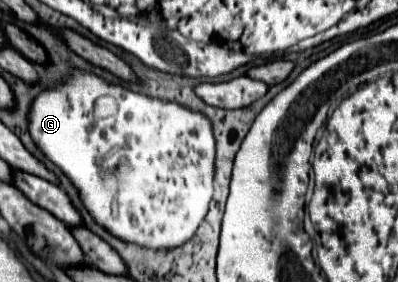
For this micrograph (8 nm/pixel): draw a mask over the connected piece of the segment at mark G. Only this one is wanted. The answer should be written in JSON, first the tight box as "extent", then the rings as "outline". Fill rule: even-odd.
{"extent":[28,67,216,251],"outline":[[[70,67],[68,73],[56,81],[56,85],[42,89],[34,97],[28,111],[28,133],[38,149],[62,169],[78,191],[82,191],[82,187],[88,191],[86,197],[82,195],[82,203],[92,219],[124,243],[154,251],[182,247],[196,235],[208,213],[208,201],[212,201],[214,195],[216,137],[212,133],[212,123],[200,111],[188,109],[174,101],[134,93],[92,71]],[[100,95],[116,97],[118,113],[108,119],[100,119],[96,129],[86,131],[86,127],[94,123],[92,105]]]}

